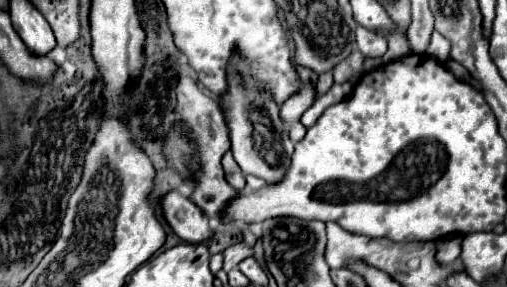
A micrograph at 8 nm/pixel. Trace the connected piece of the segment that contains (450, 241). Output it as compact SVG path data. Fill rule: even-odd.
M447 236L437 242L437 262L451 264L459 258L461 252L461 236Z

